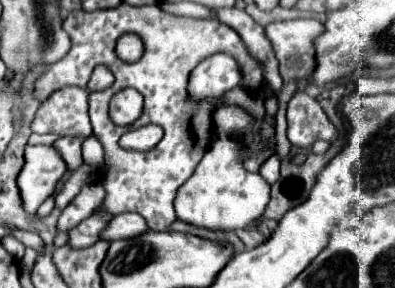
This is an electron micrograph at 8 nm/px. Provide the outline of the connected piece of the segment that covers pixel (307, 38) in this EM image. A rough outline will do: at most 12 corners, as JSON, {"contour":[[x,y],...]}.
{"contour":[[318,20],[266,26],[284,80],[276,112],[276,153],[288,156],[286,108],[296,82],[314,72]]}

